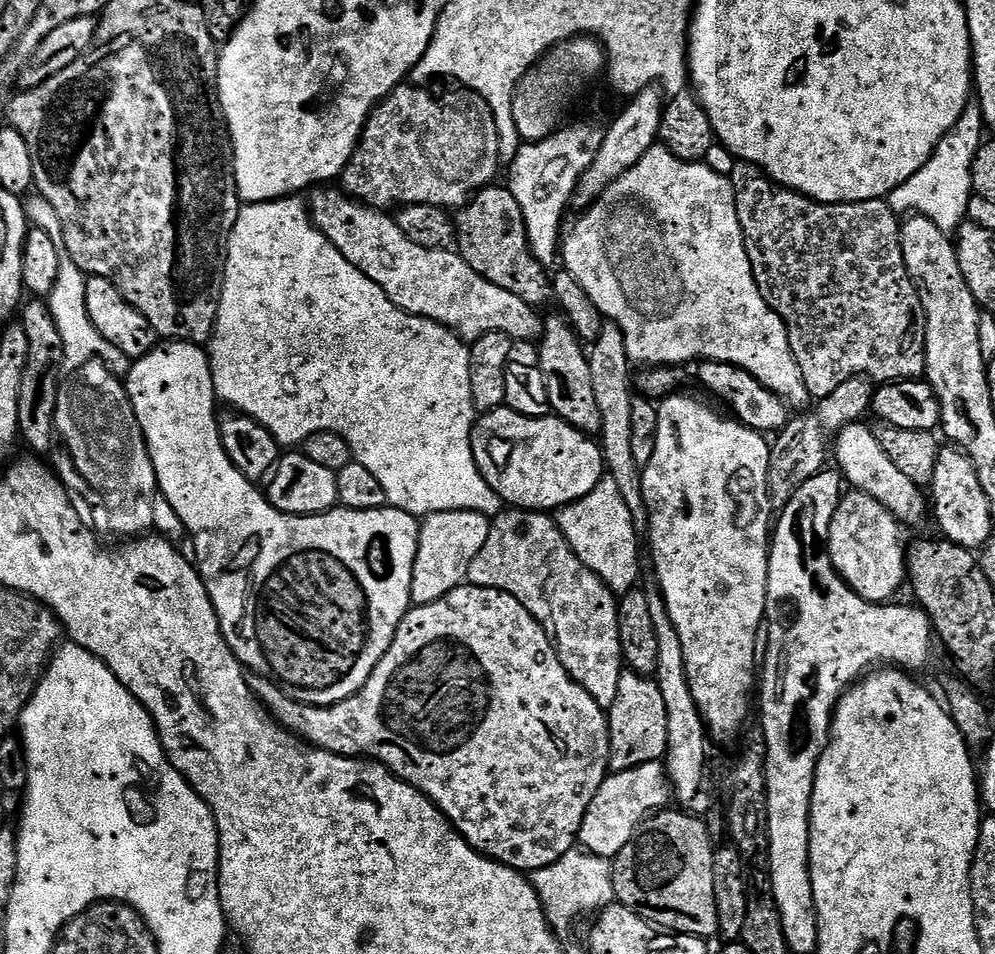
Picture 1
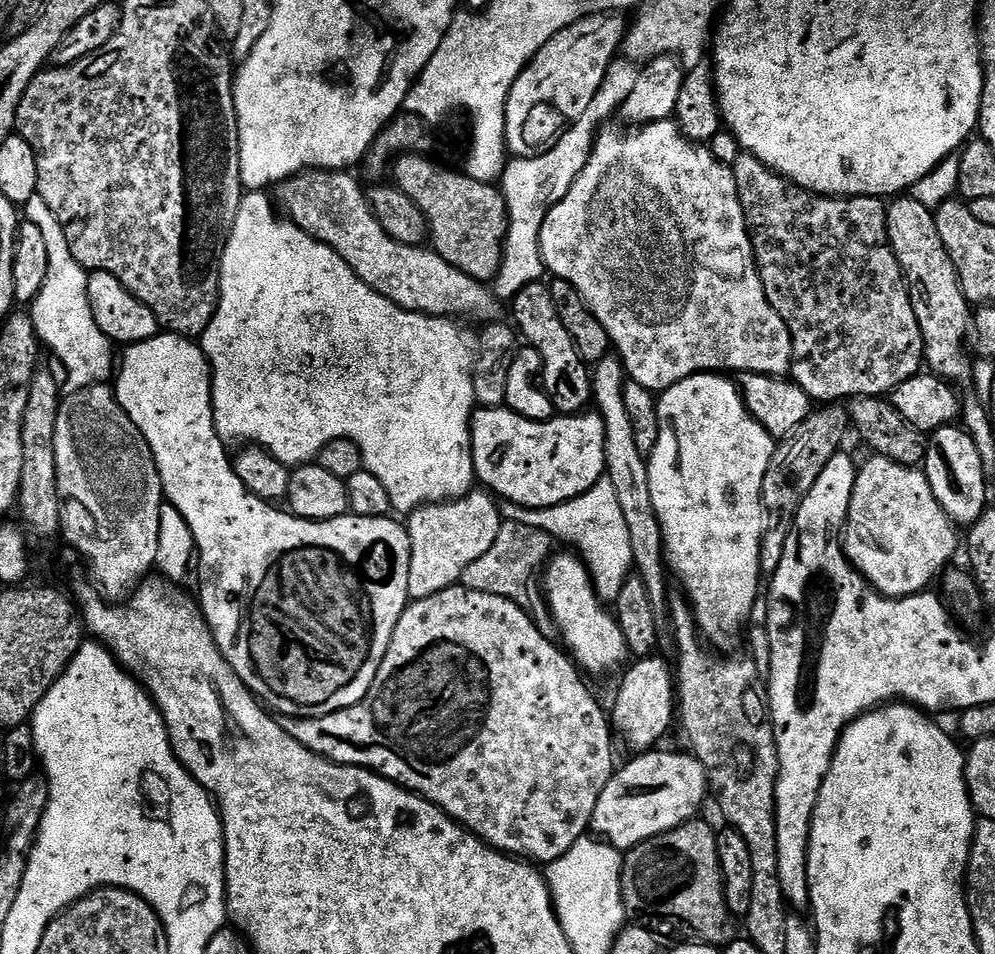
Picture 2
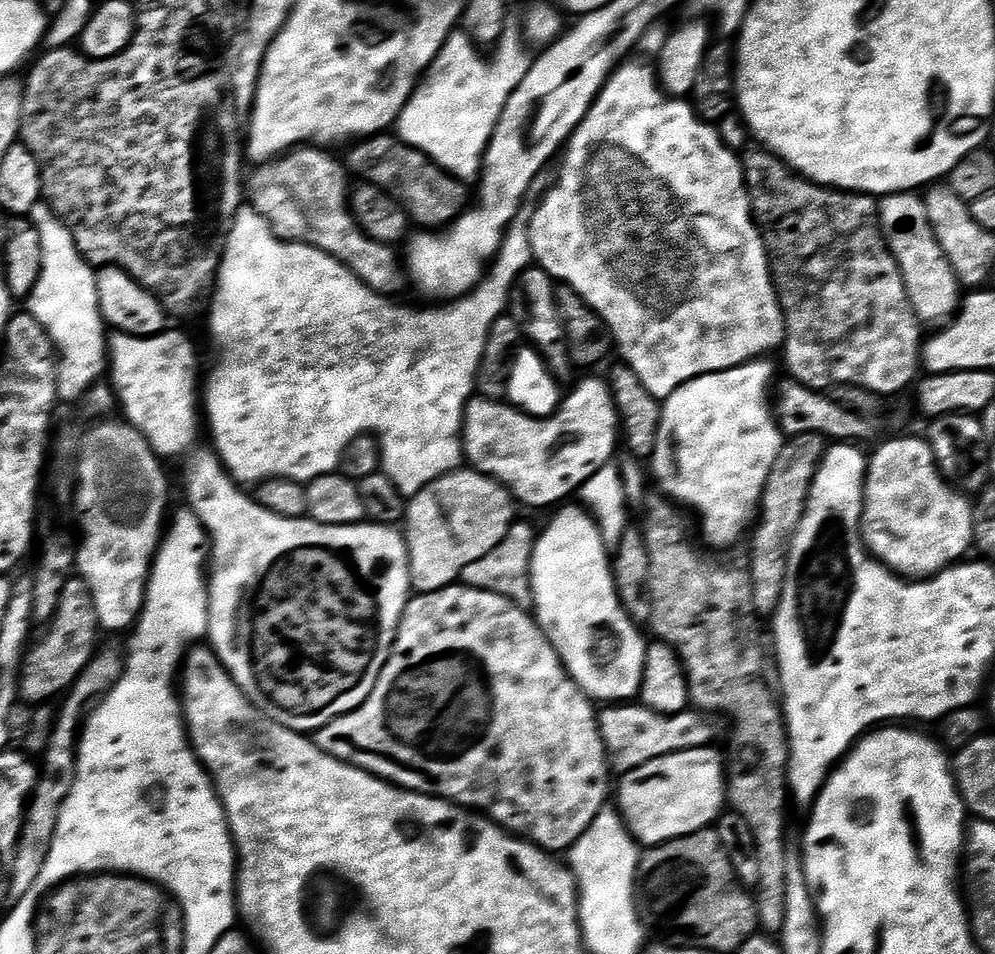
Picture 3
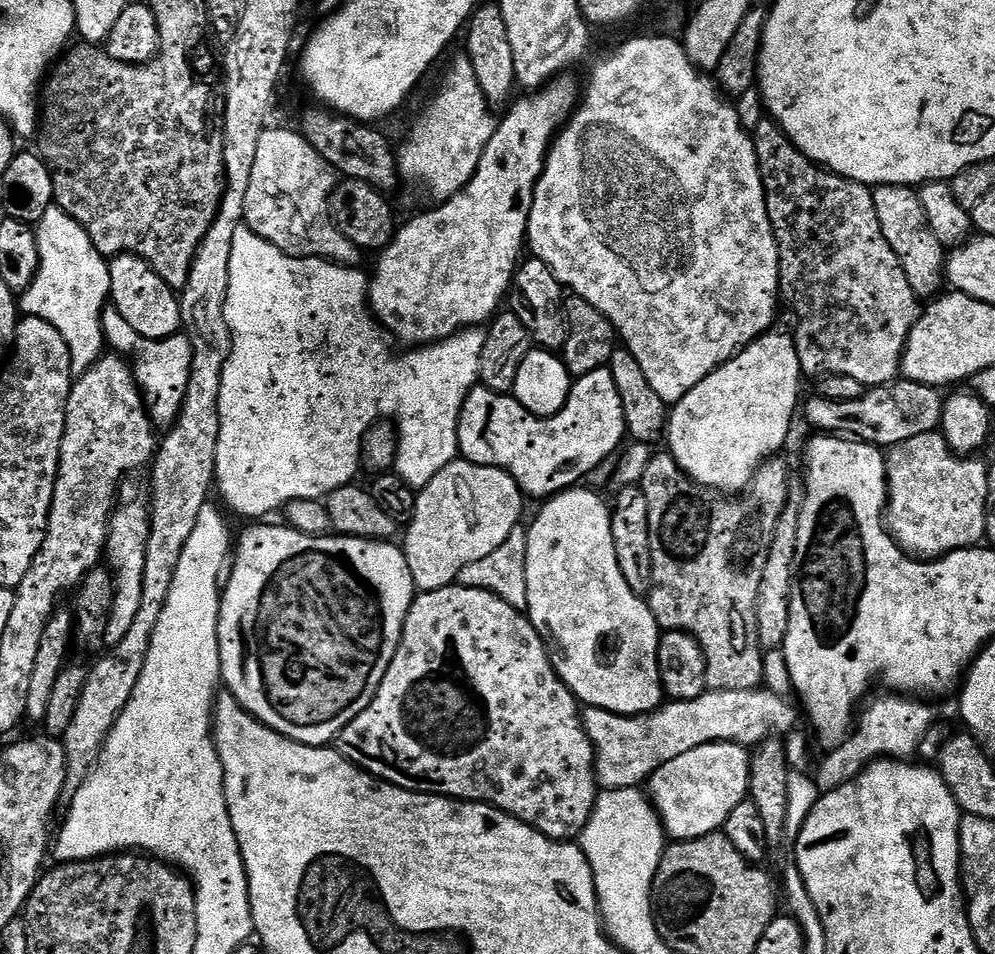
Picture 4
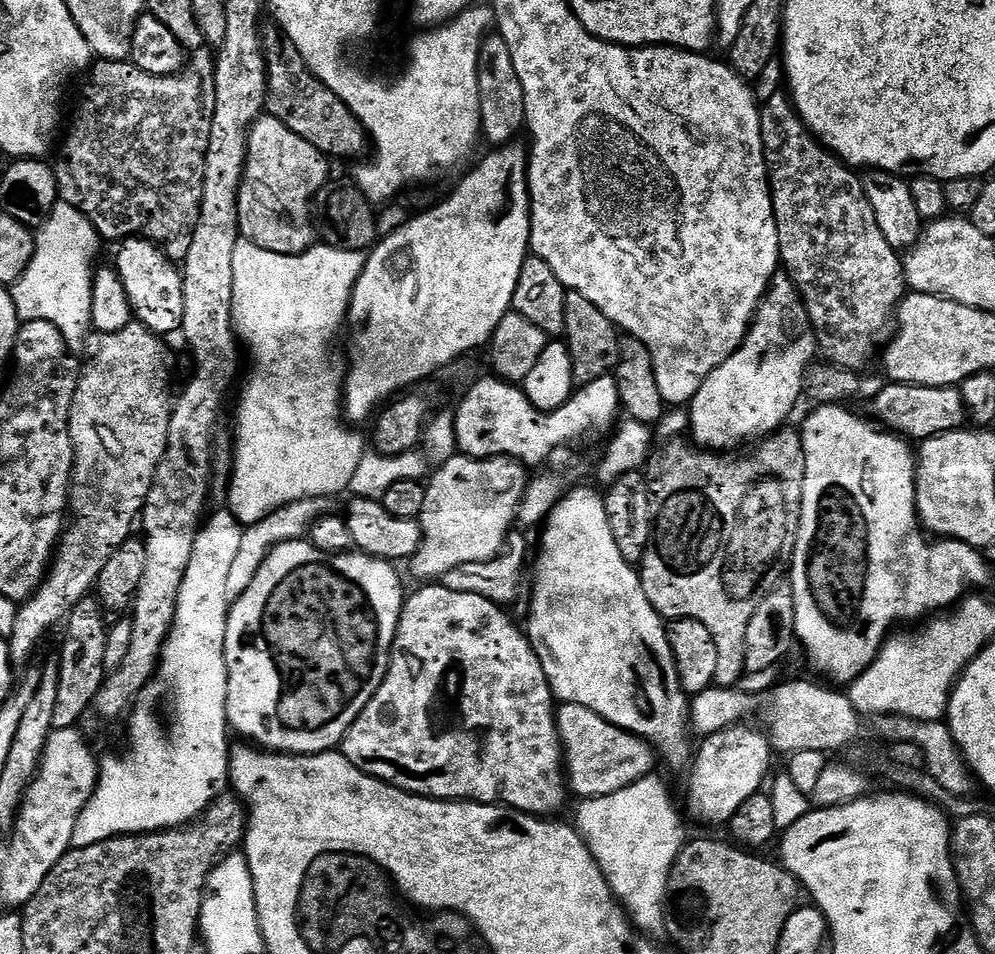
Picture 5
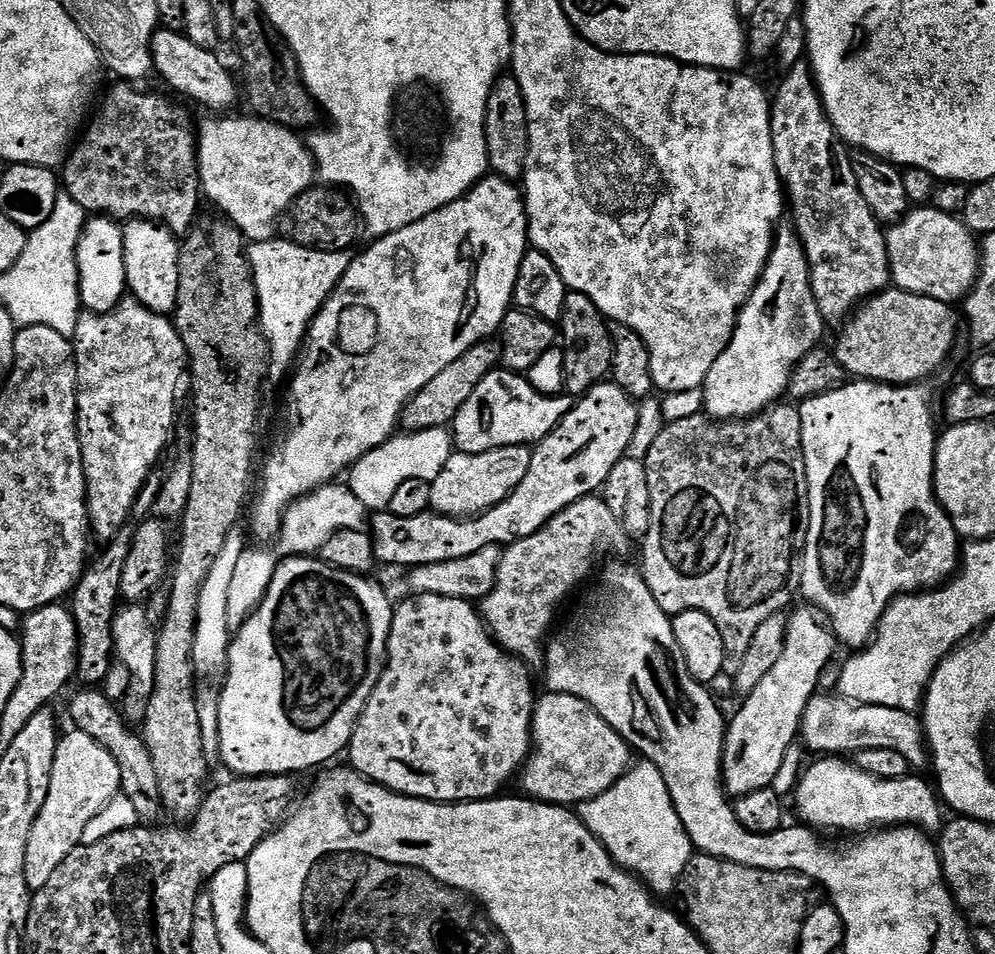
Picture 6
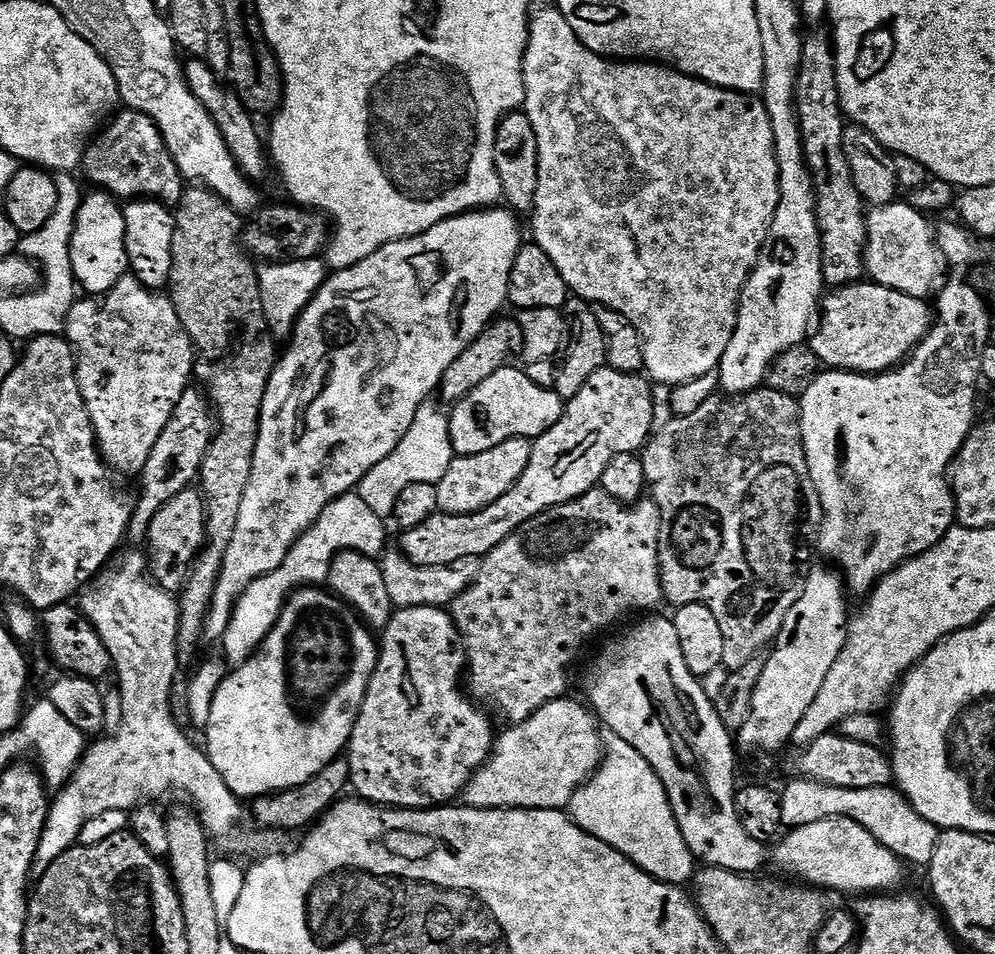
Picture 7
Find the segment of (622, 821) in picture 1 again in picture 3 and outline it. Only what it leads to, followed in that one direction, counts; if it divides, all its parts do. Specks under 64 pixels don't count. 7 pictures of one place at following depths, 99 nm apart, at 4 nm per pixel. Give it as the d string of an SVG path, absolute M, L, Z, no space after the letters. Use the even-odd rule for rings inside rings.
M715 747L682 750L674 754L666 754L662 758L654 758L654 762L646 762L638 766L638 770L630 770L619 777L620 793L615 793L614 800L618 811L624 817L624 824L632 833L636 843L641 846L665 844L703 828L712 828L720 819L726 808L728 798L728 781L726 779L726 760L715 752Z

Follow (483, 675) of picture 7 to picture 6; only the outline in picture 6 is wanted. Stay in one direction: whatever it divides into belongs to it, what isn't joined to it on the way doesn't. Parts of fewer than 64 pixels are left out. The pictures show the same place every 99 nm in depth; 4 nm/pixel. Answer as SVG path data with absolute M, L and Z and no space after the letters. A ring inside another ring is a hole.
M593 494L584 496L554 518L550 518L550 522L546 522L542 530L530 534L530 538L522 538L507 545L502 552L494 590L490 590L490 594L478 604L478 611L484 617L488 631L496 643L505 652L517 660L523 660L529 666L543 665L546 660L545 641L553 631L552 623L556 620L556 611L559 610L560 603L591 574L600 551L608 552L613 548L614 551L620 552L627 544L630 544L630 537L625 534L618 518L610 514L610 506L606 506L606 502L599 495Z

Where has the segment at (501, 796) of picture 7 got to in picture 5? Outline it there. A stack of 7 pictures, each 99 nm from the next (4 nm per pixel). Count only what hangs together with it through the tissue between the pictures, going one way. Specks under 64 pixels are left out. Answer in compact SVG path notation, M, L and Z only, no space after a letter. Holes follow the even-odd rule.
M561 703L556 710L556 725L560 731L560 742L564 749L564 762L566 765L566 784L569 789L577 792L577 797L591 798L593 796L605 796L614 794L614 790L622 790L634 782L638 782L644 776L653 775L652 768L658 764L658 756L651 744L633 732L622 730L614 726L606 718L594 714L586 706Z

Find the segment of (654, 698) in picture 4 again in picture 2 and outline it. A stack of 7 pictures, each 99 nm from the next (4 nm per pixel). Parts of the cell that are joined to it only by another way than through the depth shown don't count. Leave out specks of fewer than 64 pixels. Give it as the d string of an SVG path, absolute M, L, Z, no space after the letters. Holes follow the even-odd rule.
M553 555L542 576L548 611L552 614L555 627L560 627L560 636L565 644L563 647L585 673L593 672L596 676L604 676L607 672L619 673L630 660L626 638L622 638L615 615L596 596L588 567L579 555L568 555L572 556Z

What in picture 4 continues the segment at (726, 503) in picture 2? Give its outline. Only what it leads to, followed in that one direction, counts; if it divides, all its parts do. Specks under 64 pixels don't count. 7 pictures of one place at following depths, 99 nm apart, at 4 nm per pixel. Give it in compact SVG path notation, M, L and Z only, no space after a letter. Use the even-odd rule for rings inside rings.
M769 330L753 344L746 345L733 360L715 368L698 386L671 405L666 429L667 451L693 484L717 494L739 494L747 488L760 465L775 457L779 453L776 451L787 442L792 432L792 415L795 412L797 415L802 400L802 373L795 339L789 333L787 336L776 331Z

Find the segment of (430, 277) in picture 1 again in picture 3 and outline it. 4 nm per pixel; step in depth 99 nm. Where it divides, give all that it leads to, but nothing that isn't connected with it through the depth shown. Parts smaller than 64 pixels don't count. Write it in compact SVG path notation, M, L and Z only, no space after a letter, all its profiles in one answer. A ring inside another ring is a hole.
M297 146L282 156L255 165L252 177L246 180L246 200L259 216L272 227L273 236L280 240L288 240L291 244L309 244L333 256L338 262L345 264L358 279L368 288L381 294L393 294L400 287L405 287L406 272L398 259L395 247L371 240L356 224L348 207L350 202L349 173L345 165L331 156L331 151L320 146Z

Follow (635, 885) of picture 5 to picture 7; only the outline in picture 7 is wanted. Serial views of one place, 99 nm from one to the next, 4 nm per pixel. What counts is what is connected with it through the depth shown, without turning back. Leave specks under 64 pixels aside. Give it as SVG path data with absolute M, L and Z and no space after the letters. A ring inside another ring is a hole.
M609 735L606 740L604 761L590 780L574 794L570 805L570 815L582 830L586 830L594 838L606 842L615 852L621 852L630 862L634 862L646 874L650 874L655 880L661 880L667 884L684 886L693 879L698 864L692 855L692 851L686 846L686 838L682 838L682 830L678 830L678 822L674 818L674 810L668 801L666 790L658 778L658 774L622 738Z

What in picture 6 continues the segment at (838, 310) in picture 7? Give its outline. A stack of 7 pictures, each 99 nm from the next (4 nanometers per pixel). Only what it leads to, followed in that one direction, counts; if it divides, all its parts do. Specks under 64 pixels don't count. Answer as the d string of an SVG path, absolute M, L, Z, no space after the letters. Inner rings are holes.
M892 286L863 301L841 328L844 329L836 340L834 351L838 362L842 362L849 377L903 386L927 381L926 378L931 372L936 372L943 366L944 359L951 354L952 347L956 344L956 331L959 328L961 331L962 320L953 305L938 302L938 298L910 294L906 290Z

